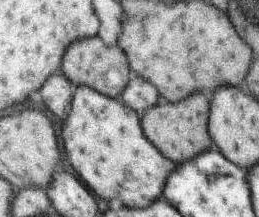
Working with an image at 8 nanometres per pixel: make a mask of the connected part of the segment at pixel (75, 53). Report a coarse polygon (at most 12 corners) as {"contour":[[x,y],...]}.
{"contour":[[97,35],[67,50],[61,72],[120,99],[131,53]]}

